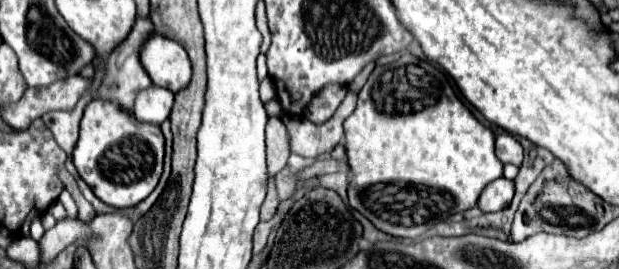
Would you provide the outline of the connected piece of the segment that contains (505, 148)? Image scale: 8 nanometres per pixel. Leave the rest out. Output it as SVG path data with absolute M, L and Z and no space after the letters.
M503 132L495 138L495 148L497 148L497 156L503 164L515 164L521 166L523 162L523 148L521 144L515 140L515 136L511 136L509 132Z

